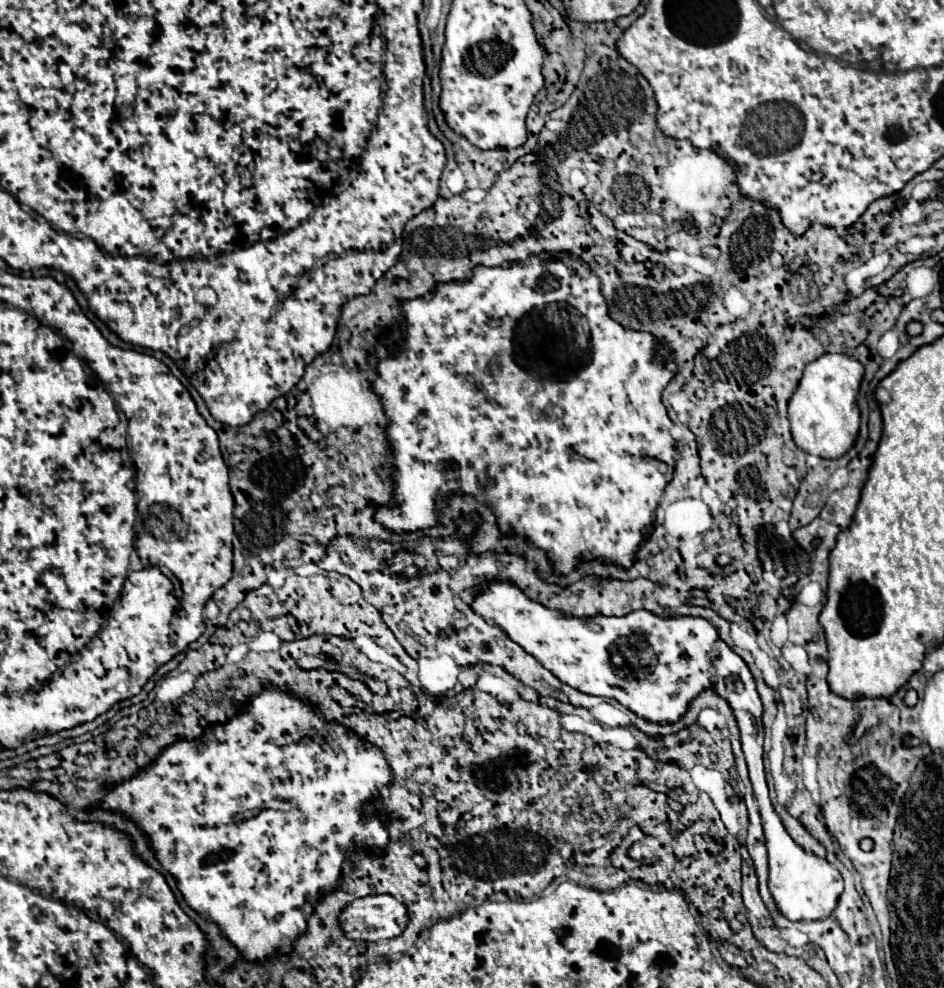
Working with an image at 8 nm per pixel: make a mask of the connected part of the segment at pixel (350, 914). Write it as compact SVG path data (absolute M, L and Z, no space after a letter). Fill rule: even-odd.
M369 895L355 899L341 913L341 927L345 935L363 941L399 937L407 923L407 905L393 895Z

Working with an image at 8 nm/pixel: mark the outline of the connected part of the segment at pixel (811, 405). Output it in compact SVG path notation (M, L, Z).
M825 353L811 361L789 399L791 435L799 449L823 459L839 459L849 451L859 433L857 393L863 377L863 365L845 353Z

